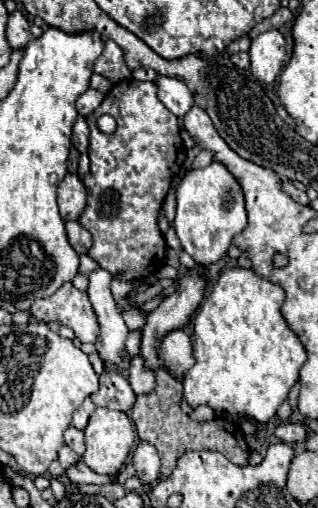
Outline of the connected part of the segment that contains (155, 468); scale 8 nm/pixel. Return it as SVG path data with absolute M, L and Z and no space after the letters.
M139 442L133 458L131 458L135 470L137 470L137 478L143 484L153 484L159 478L159 454L155 450L155 446L151 446L149 442Z

